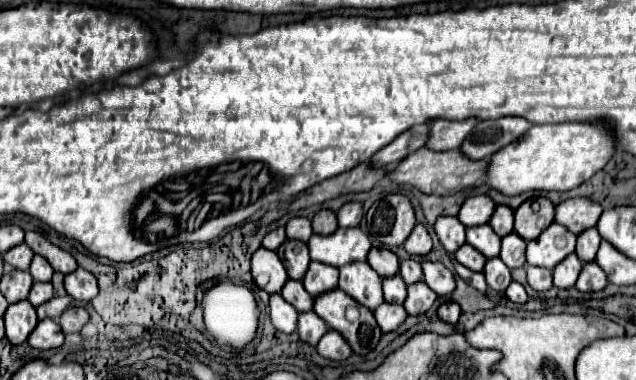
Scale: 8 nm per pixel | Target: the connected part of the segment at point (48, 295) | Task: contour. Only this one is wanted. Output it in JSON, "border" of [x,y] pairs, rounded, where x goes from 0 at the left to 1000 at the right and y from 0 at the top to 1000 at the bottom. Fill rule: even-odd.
{"border":[[[55,742],[42,789],[58,811],[68,795],[77,795],[80,784],[83,784],[83,753],[77,742]]]}

